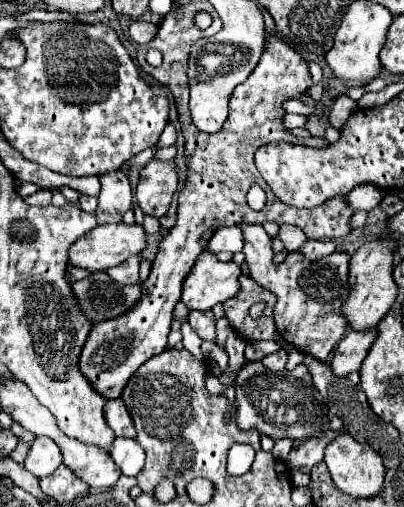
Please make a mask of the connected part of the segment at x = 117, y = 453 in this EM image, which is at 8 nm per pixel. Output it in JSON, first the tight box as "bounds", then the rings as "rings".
{"bounds":[108,439,144,477],"rings":[[[114,439],[108,453],[124,475],[136,477],[144,465],[144,451],[136,443],[136,439]]]}

